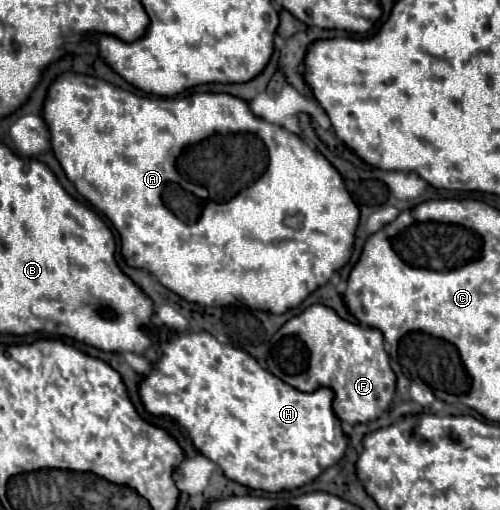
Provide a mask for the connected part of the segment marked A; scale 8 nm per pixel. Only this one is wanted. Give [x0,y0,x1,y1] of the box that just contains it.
[43,73,359,315]

